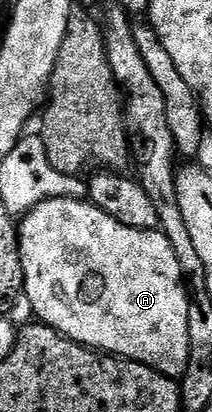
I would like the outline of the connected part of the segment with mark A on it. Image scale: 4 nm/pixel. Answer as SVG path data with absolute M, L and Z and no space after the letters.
M70 196L52 197L50 200L42 201L33 209L21 217L18 224L18 245L20 246L20 254L22 255L22 269L24 270L24 282L26 283L26 291L24 293L25 303L30 303L30 308L35 312L37 319L43 324L47 324L50 328L67 340L74 340L78 344L83 344L86 348L93 348L97 351L107 353L112 356L121 356L128 360L138 360L141 364L146 364L149 368L155 368L158 372L171 378L180 378L184 374L184 370L188 366L188 306L190 299L186 297L186 282L182 279L182 271L180 270L180 262L176 262L176 250L172 250L172 242L168 242L168 238L160 230L149 228L148 230L136 230L132 226L124 226L120 222L116 222L116 218L112 218L104 210L100 210L89 199L74 199Z

